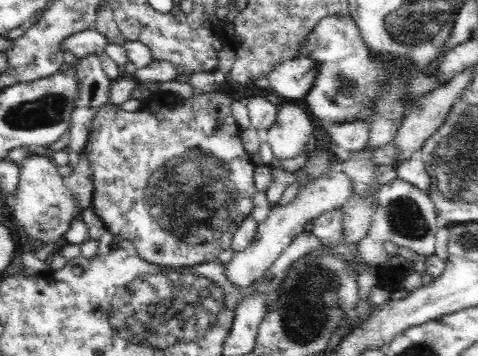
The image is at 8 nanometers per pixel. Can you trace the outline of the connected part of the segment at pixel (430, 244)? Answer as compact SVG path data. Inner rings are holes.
M395 178L381 185L378 190L378 205L370 222L368 234L359 242L357 260L361 260L361 264L381 264L381 252L386 242L407 248L419 255L435 255L438 231L435 205L429 195L414 184Z

